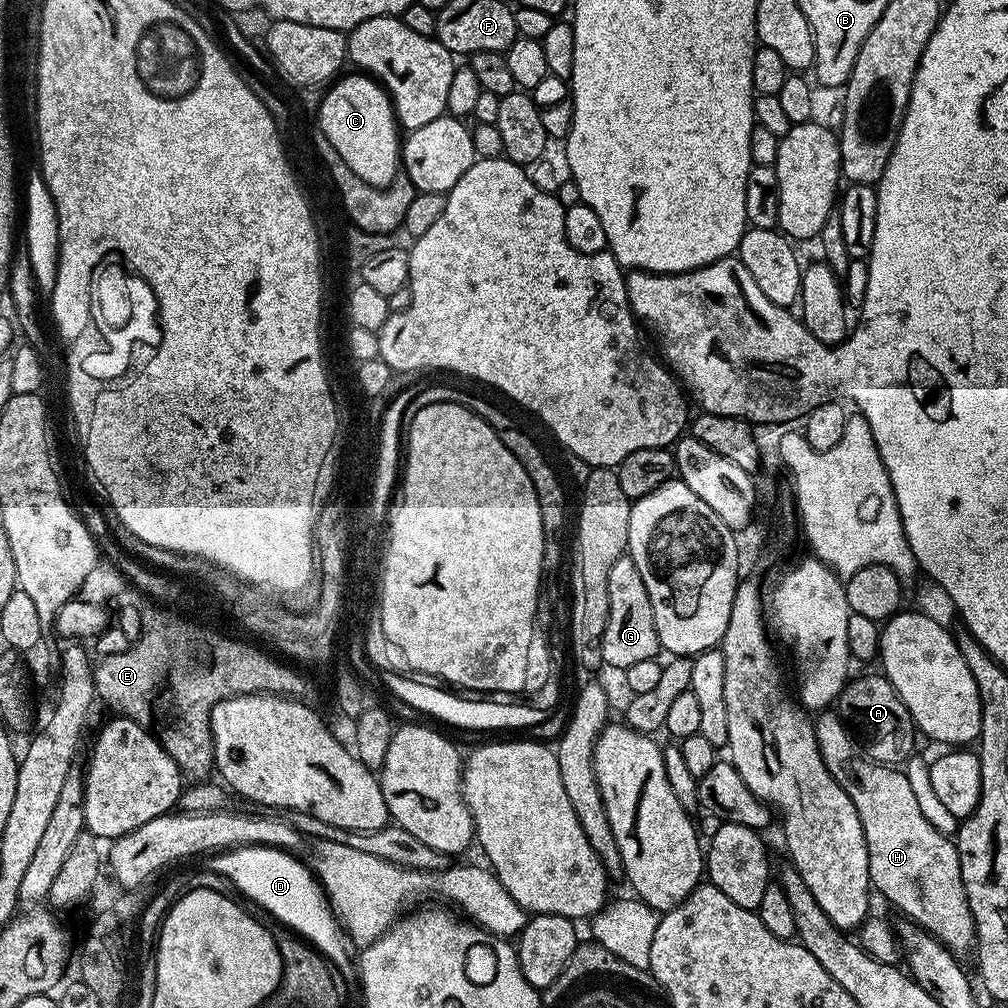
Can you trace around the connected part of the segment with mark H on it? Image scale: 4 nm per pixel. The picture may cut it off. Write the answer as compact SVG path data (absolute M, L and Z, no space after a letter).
M825 711L821 716L824 717L820 721L817 719L814 724L818 750L822 754L826 770L830 770L832 777L840 783L842 790L846 790L858 810L868 847L868 879L871 887L875 891L877 888L898 911L905 912L914 923L921 924L924 927L921 929L935 936L945 948L956 954L961 954L967 948L969 951L974 944L974 925L964 893L960 855L955 843L945 833L930 826L930 822L926 822L926 814L922 814L918 798L914 798L907 771L869 760L835 711Z

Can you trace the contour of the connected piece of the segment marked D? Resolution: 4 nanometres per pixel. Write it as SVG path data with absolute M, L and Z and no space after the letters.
M237 848L213 855L210 868L211 871L220 873L225 881L232 883L233 880L238 891L245 892L270 915L277 916L281 925L307 940L311 947L323 953L337 969L340 967L342 971L348 972L352 968L353 971L354 952L352 956L348 949L349 937L328 905L320 881L292 856L295 855L279 848Z

